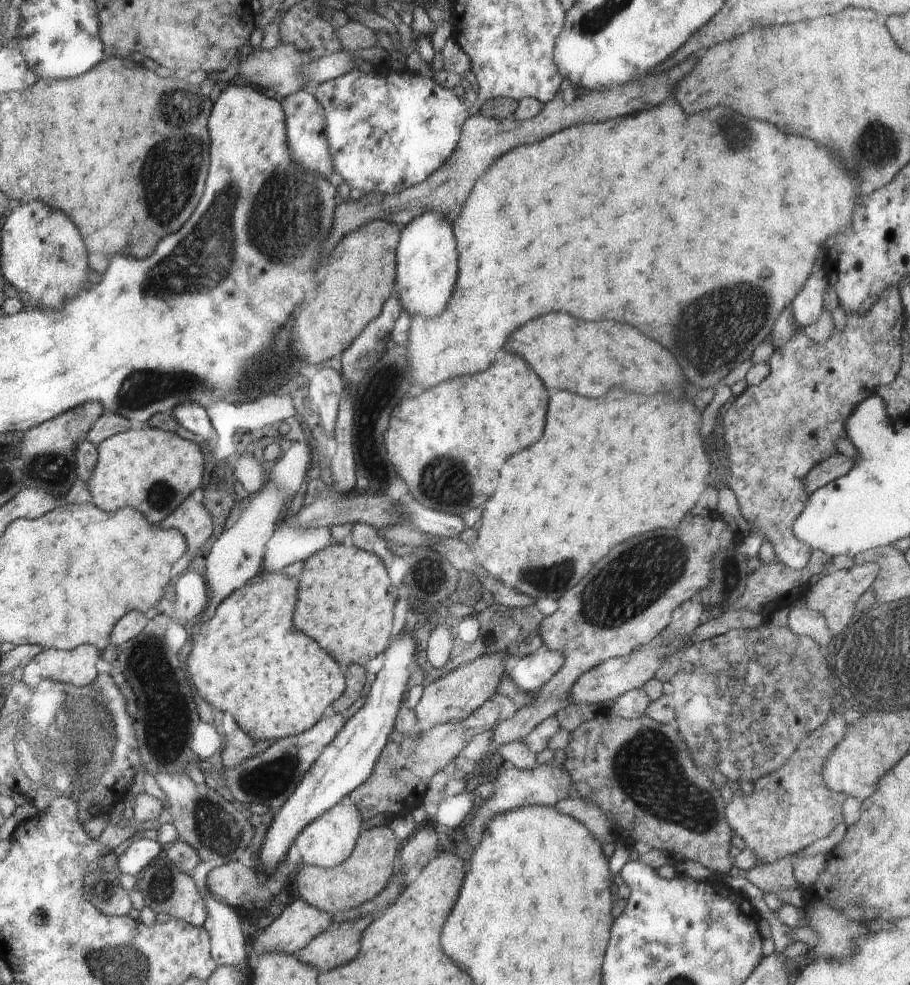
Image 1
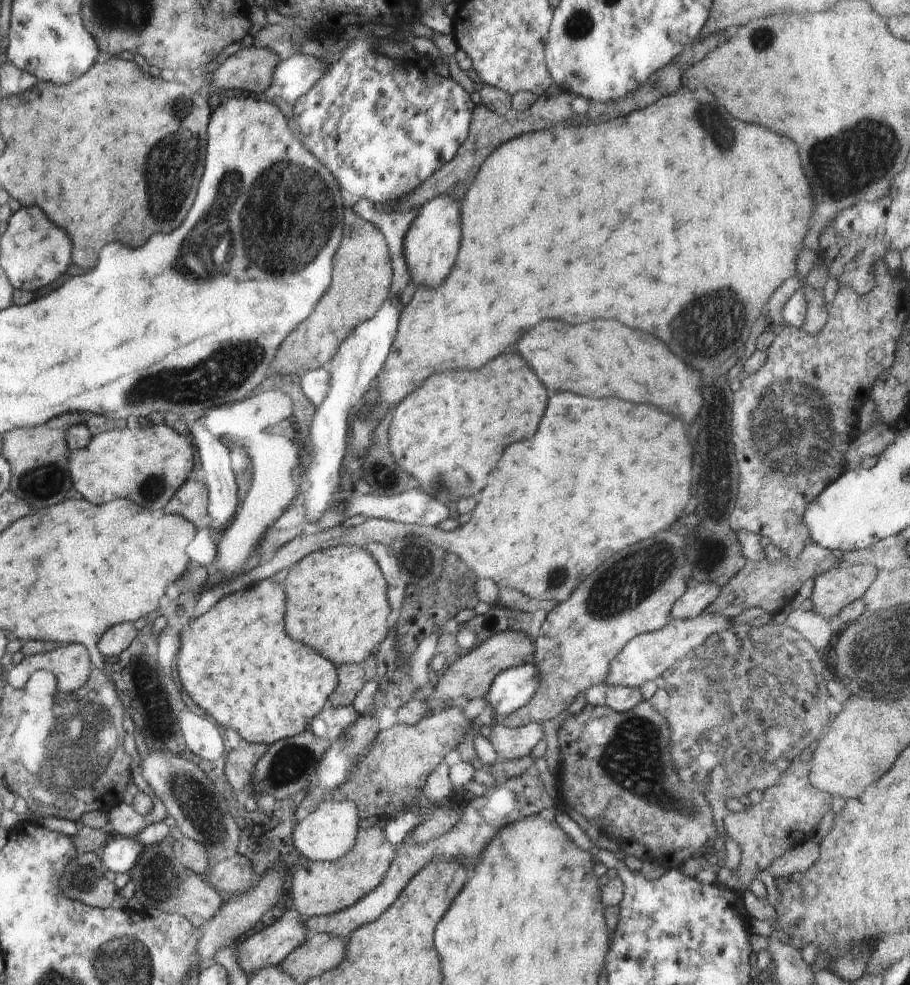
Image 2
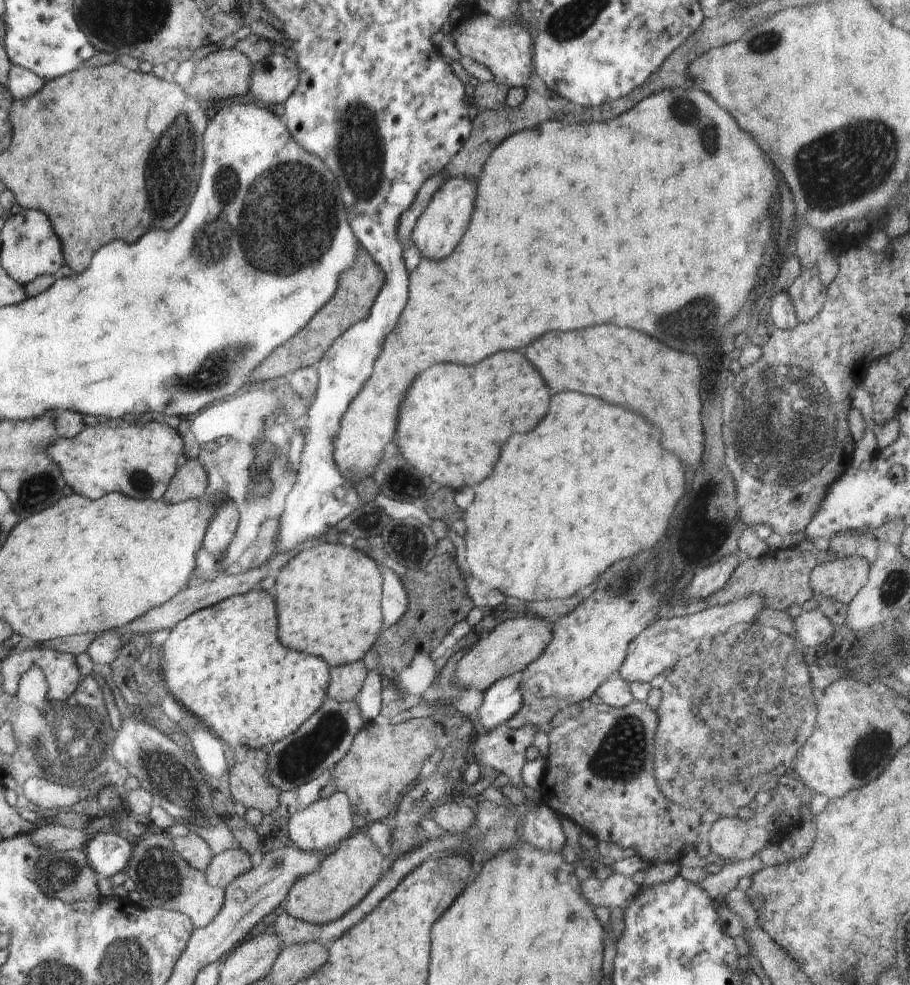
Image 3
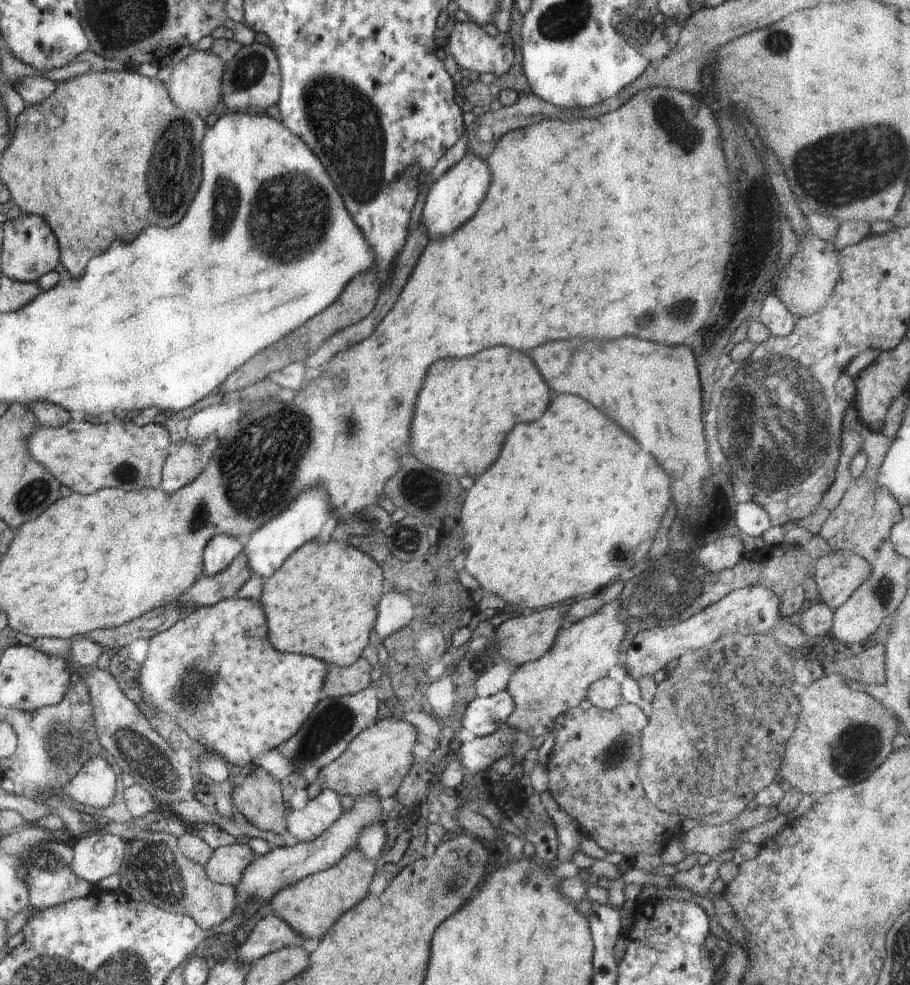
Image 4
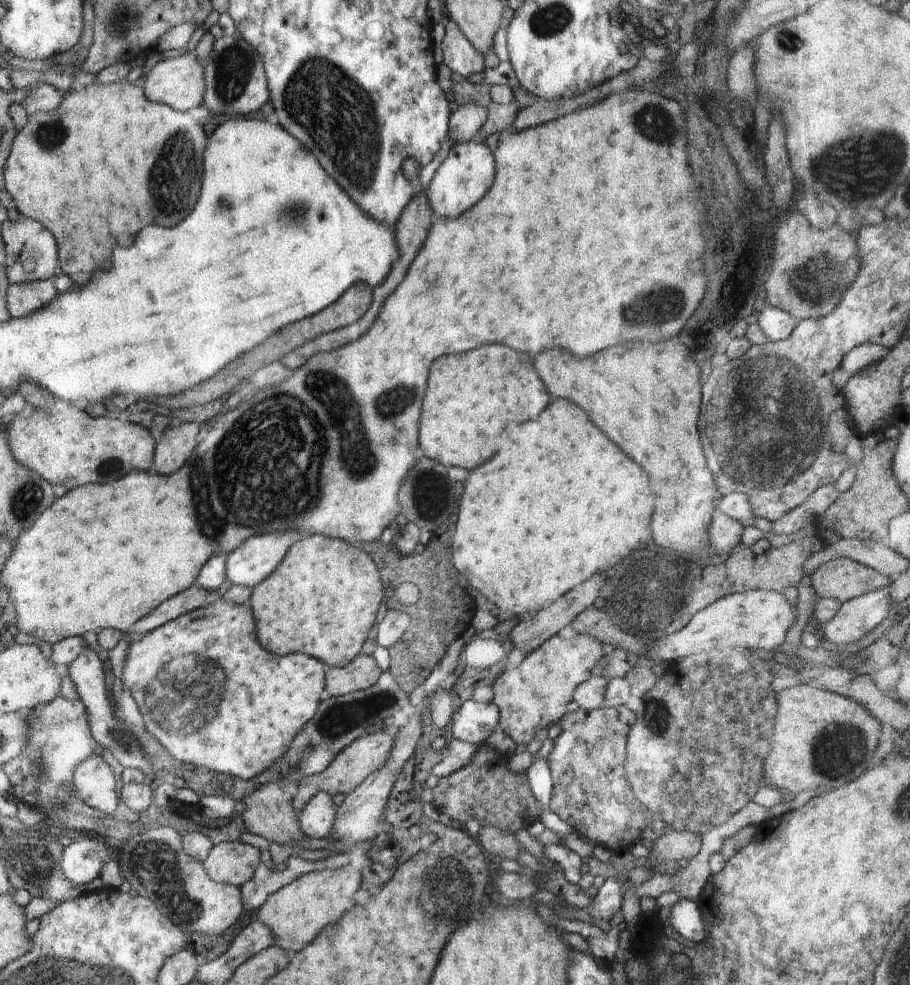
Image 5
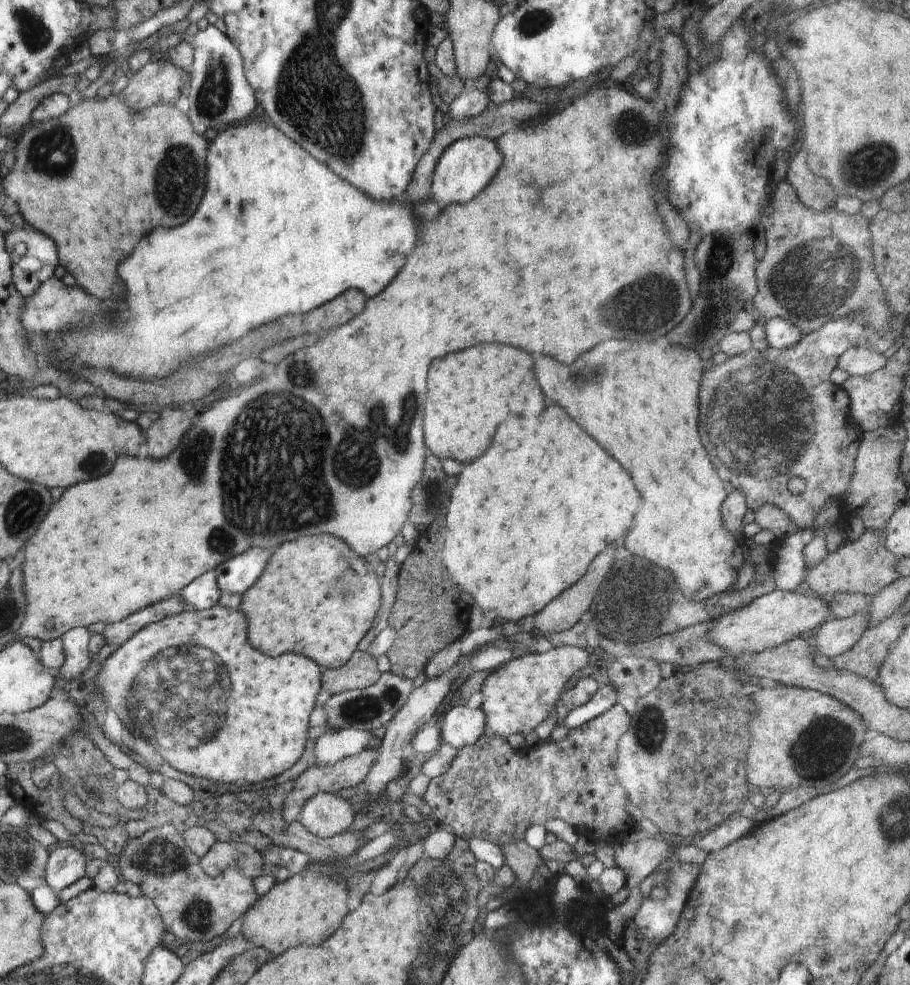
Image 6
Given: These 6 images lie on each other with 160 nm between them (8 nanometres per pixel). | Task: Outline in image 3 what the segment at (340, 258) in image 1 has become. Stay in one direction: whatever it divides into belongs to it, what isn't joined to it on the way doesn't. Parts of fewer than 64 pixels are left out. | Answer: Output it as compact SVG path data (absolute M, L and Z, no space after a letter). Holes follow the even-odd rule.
M362 246L358 247L356 260L338 279L338 286L332 298L299 330L292 339L274 348L267 357L268 360L258 365L250 376L250 380L266 380L274 377L290 377L293 372L307 366L316 366L324 356L328 347L353 324L366 320L373 302L385 281L385 272L374 262L370 253Z

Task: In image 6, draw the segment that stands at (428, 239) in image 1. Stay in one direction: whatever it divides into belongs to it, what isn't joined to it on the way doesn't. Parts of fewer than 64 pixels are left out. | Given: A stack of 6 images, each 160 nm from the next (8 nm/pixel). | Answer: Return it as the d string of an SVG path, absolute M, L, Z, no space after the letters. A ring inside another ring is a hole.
M470 137L457 140L448 146L438 159L430 196L442 209L452 202L466 204L486 188L486 184L498 172L500 164L502 164L502 153L492 139Z

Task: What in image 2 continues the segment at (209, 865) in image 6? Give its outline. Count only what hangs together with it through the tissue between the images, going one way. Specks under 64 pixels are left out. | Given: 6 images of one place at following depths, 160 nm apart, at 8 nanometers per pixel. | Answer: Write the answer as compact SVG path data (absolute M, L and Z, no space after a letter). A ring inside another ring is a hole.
M237 854L229 859L220 859L203 879L227 898L230 894L250 890L256 877L250 859Z

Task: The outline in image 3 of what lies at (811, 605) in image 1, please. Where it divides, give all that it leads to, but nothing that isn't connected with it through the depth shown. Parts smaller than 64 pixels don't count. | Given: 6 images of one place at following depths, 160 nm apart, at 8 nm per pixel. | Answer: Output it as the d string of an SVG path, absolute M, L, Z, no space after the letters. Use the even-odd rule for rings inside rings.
M848 556L816 565L810 572L809 585L817 598L848 605L868 582L869 560Z

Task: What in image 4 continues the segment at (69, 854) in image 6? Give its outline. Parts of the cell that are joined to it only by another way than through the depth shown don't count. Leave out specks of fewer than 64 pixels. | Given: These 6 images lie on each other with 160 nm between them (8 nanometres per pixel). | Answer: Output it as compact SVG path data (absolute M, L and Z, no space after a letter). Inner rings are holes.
M94 831L76 842L73 847L73 873L95 884L107 876L123 872L128 859L128 843L118 835Z

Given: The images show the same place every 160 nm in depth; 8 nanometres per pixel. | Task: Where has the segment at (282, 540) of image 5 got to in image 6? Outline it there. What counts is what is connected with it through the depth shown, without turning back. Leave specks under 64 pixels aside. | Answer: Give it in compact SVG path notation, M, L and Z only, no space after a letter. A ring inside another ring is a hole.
M252 547L219 564L215 568L215 577L221 592L246 592L262 576L272 553L272 549Z

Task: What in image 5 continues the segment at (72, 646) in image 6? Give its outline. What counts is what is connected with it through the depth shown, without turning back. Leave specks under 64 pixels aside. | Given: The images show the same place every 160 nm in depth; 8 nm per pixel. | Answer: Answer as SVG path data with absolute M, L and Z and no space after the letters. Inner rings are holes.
M90 646L84 648L84 652L78 656L77 660L74 660L72 664L68 664L68 670L64 671L70 676L70 680L74 682L76 686L78 697L85 705L87 711L87 720L90 733L92 737L102 748L106 748L116 758L116 761L123 767L123 769L131 768L138 769L140 764L144 765L146 770L150 769L148 773L148 782L153 785L157 782L154 781L153 770L160 766L157 761L157 757L164 753L164 747L160 742L151 735L143 742L142 745L136 740L136 736L127 728L121 718L118 720L116 714L112 714L112 710L116 712L116 708L112 706L112 695L108 696L106 689L106 680L103 670L103 662L100 660L98 654L94 652ZM144 760L144 763L141 763ZM158 762L158 764L156 764Z

